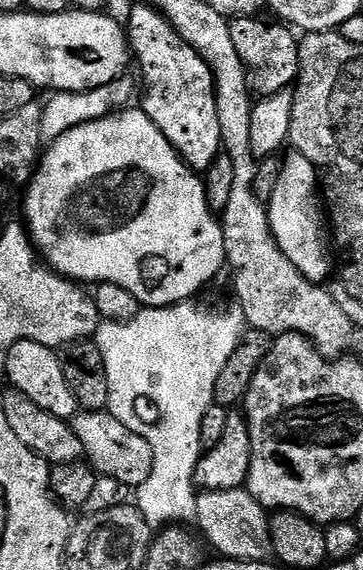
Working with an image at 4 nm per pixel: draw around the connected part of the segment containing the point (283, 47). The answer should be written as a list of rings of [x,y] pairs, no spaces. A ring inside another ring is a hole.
[[[262,17],[230,19],[232,41],[236,44],[236,52],[240,52],[240,60],[244,60],[248,88],[255,99],[272,96],[297,82],[300,64],[299,39],[295,31],[281,21],[269,22],[268,19]]]

